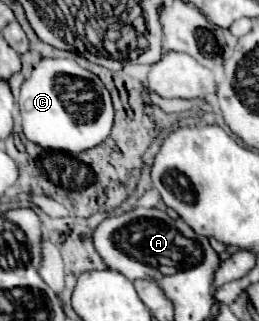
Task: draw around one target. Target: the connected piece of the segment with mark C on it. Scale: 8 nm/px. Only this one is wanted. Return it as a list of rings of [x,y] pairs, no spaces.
[[[42,59],[20,87],[24,135],[44,149],[80,153],[100,145],[112,129],[114,107],[102,81],[72,59]]]

